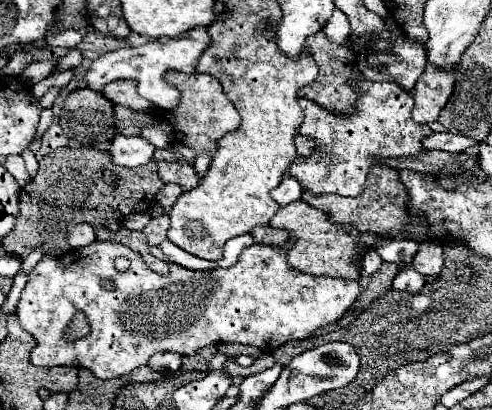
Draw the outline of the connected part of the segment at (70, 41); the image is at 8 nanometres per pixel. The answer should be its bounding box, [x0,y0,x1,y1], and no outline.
[47,29,81,49]

